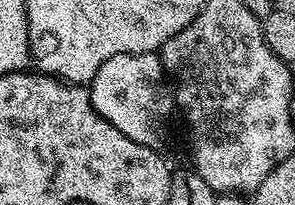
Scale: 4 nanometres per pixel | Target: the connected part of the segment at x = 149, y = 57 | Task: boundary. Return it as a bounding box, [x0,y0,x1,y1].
[89,52,175,147]

